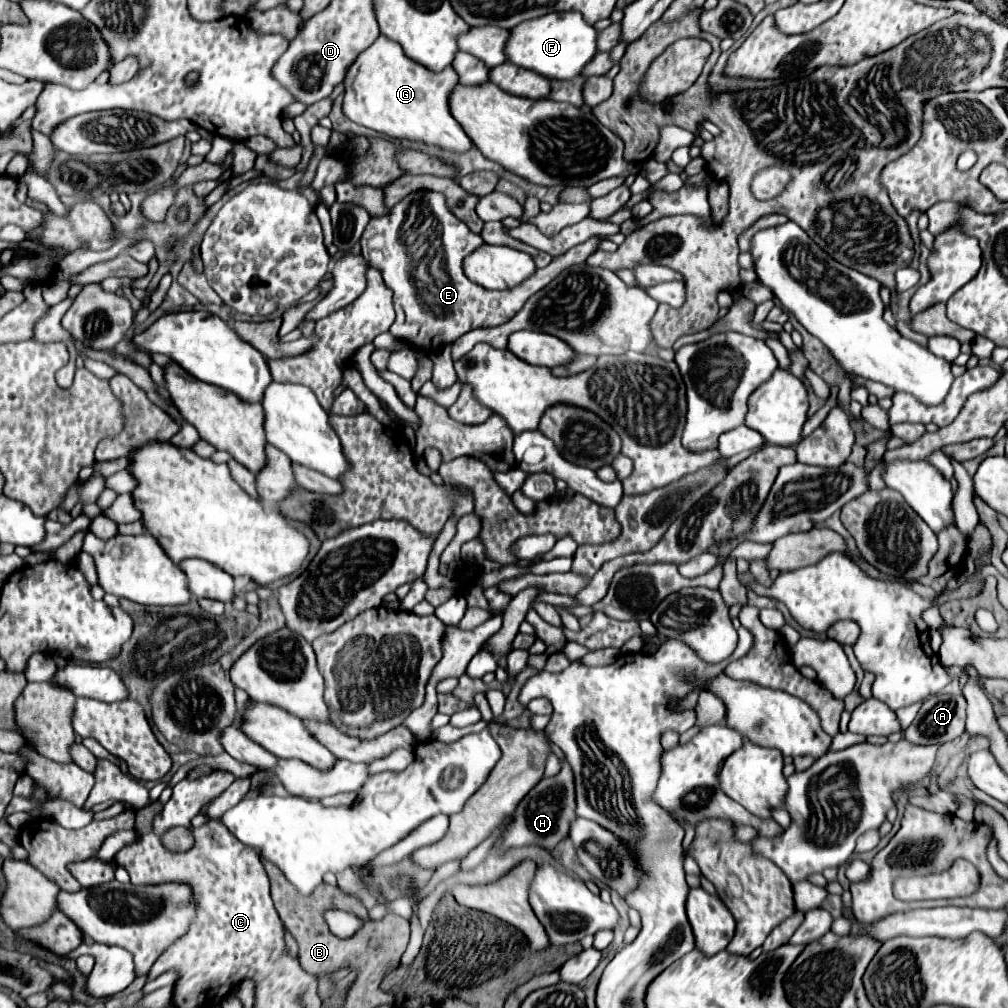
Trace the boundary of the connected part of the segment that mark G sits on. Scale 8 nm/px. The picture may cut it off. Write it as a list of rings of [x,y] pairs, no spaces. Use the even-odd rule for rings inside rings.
[[[379,36],[361,52],[361,56],[357,56],[349,66],[349,72],[345,72],[343,114],[355,124],[393,138],[421,140],[425,144],[437,144],[443,150],[465,152],[473,142],[449,112],[449,94],[457,82],[457,72],[451,66],[433,72],[419,62],[409,60],[397,42]]]

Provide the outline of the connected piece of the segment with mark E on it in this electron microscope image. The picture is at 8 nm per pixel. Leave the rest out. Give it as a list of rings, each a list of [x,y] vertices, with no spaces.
[[[413,192],[391,208],[389,216],[371,218],[361,236],[361,254],[369,260],[371,268],[377,268],[385,286],[393,290],[395,322],[391,334],[399,340],[407,340],[415,352],[431,356],[441,350],[443,344],[453,344],[465,332],[481,326],[499,326],[509,322],[523,304],[553,278],[557,278],[569,266],[585,262],[597,248],[601,238],[589,238],[561,256],[555,256],[549,266],[529,276],[525,284],[511,290],[487,290],[473,284],[463,272],[463,258],[477,250],[483,240],[473,234],[455,214],[447,208],[445,196],[439,192]]]

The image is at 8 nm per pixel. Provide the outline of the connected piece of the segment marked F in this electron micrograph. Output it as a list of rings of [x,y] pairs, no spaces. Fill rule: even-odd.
[[[553,12],[541,18],[525,20],[509,32],[509,44],[505,44],[505,56],[511,64],[533,70],[545,78],[569,80],[579,76],[583,66],[597,54],[597,32],[577,12]]]

